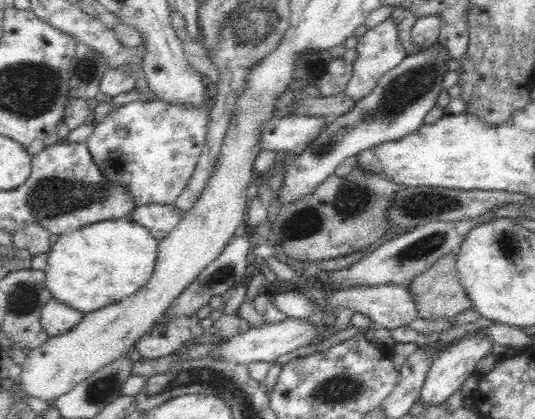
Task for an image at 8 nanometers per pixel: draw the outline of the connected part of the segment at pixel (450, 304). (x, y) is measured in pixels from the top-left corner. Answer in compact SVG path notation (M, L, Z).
M455 252L444 255L427 271L408 281L406 285L413 302L415 302L417 318L424 320L452 319L462 311L471 308L471 300L469 300L467 292L463 290L463 286L459 284L460 282L457 272L455 272Z

